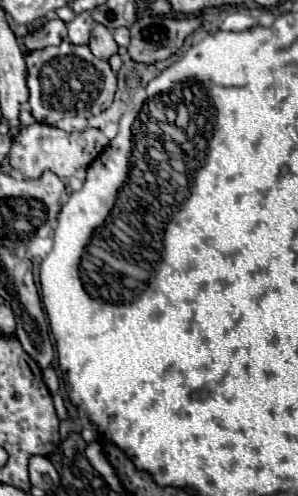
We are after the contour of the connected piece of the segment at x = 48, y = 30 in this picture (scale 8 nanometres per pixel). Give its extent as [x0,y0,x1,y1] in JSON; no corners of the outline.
[19,17,67,53]

